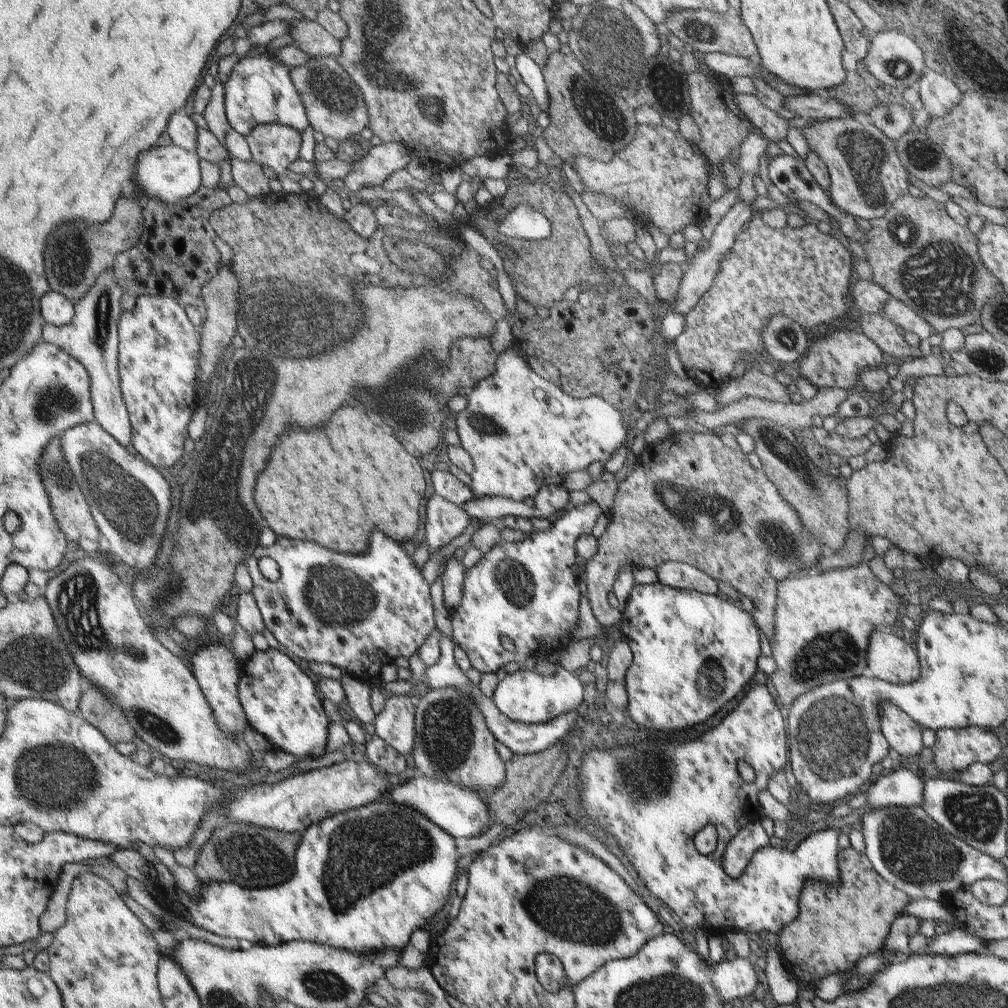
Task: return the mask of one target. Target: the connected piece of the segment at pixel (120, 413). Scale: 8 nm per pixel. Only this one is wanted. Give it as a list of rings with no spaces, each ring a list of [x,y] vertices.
[[[116,269],[108,270],[100,276],[92,292],[84,296],[77,306],[77,315],[70,326],[44,325],[45,340],[50,344],[56,344],[64,352],[72,353],[87,365],[92,377],[92,394],[95,406],[96,420],[111,436],[115,436],[126,447],[132,447],[135,438],[135,426],[132,424],[131,409],[124,398],[124,380],[120,372],[120,320],[123,319],[124,288],[116,280]]]

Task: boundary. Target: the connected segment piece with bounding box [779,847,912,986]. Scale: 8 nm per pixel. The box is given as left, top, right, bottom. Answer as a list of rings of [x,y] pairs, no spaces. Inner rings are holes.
[[[854,848],[840,849],[839,863],[842,878],[836,886],[826,884],[822,880],[812,880],[803,888],[802,898],[799,900],[799,918],[794,923],[787,924],[780,935],[781,954],[792,976],[803,984],[813,986],[828,975],[848,972],[856,968],[859,960],[874,955],[886,944],[886,936],[890,924],[899,919],[898,914],[904,908],[907,911],[912,898],[907,892],[902,892],[895,885],[888,884],[865,853],[857,852]]]

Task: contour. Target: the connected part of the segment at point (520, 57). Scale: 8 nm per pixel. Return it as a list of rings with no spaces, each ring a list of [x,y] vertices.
[[[526,53],[518,54],[515,56],[515,60],[516,70],[530,88],[531,97],[536,100],[536,104],[540,106],[542,111],[548,111],[550,97],[548,96],[548,89],[546,88],[541,68]]]

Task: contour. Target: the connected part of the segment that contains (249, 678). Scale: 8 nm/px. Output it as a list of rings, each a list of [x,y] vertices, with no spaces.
[[[278,648],[257,650],[245,665],[240,694],[251,726],[278,749],[298,758],[326,754],[331,718],[324,708],[324,696],[317,679],[306,674],[288,654]]]

